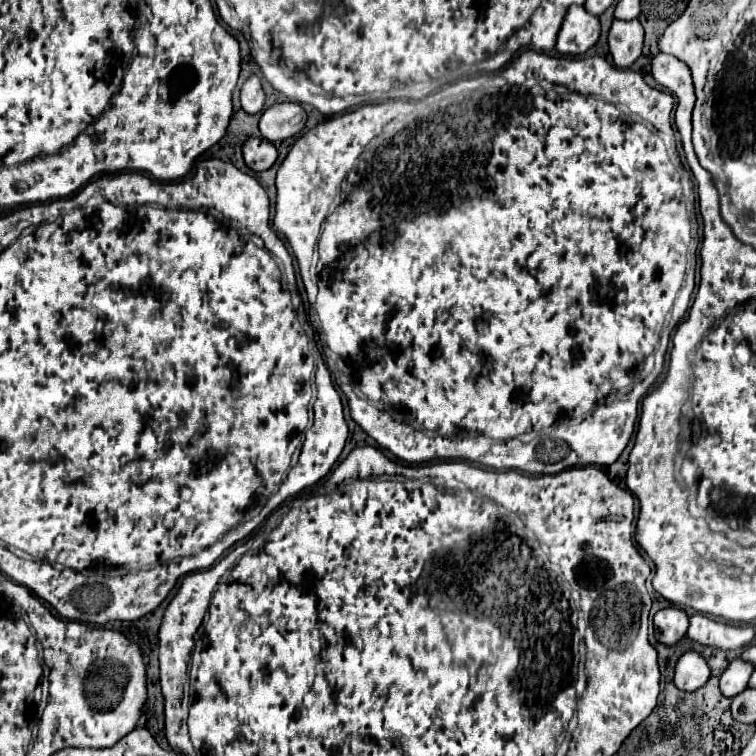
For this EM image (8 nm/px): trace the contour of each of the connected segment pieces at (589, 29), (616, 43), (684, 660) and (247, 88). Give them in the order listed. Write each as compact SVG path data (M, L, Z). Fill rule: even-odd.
M574 5L566 11L566 19L558 31L556 51L564 55L582 55L586 53L600 37L600 21L586 13L584 7Z
M614 19L608 31L608 47L616 67L630 67L642 53L644 29L638 19L618 21Z
M686 651L676 663L674 685L680 691L696 691L700 689L710 677L710 667L706 659L696 651Z
M250 75L242 89L240 89L240 101L242 101L242 109L246 113L260 113L264 107L264 91L260 85L260 79L256 75Z

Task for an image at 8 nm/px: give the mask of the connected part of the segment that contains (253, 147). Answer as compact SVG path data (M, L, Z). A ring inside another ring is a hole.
M248 137L242 145L242 155L246 165L254 171L270 169L278 157L276 147L262 137Z

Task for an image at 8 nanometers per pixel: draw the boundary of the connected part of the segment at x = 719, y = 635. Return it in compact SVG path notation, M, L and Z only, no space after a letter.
M696 613L690 617L690 627L686 635L702 645L712 645L718 649L740 649L754 639L754 629L750 625L728 625Z

